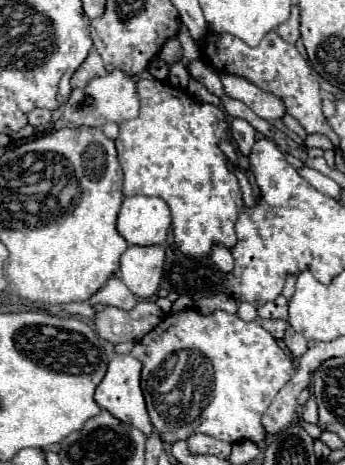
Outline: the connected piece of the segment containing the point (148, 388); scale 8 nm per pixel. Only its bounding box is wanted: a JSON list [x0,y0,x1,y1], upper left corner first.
[132,308,294,444]

